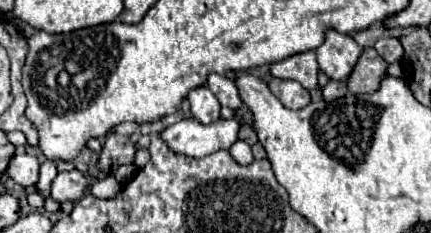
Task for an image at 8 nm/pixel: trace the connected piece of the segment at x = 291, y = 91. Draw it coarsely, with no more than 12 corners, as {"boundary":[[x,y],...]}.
{"boundary":[[272,78],[272,94],[292,110],[304,108],[310,94],[294,80]]}

